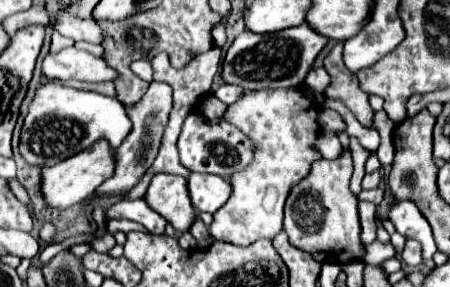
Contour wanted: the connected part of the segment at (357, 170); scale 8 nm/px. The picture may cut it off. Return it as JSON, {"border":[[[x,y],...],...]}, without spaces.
{"border":[[[354,137],[350,138],[349,151],[353,161],[353,175],[350,182],[350,189],[357,196],[362,190],[361,181],[365,175],[365,162],[367,161],[370,151],[364,149],[358,140]]]}

